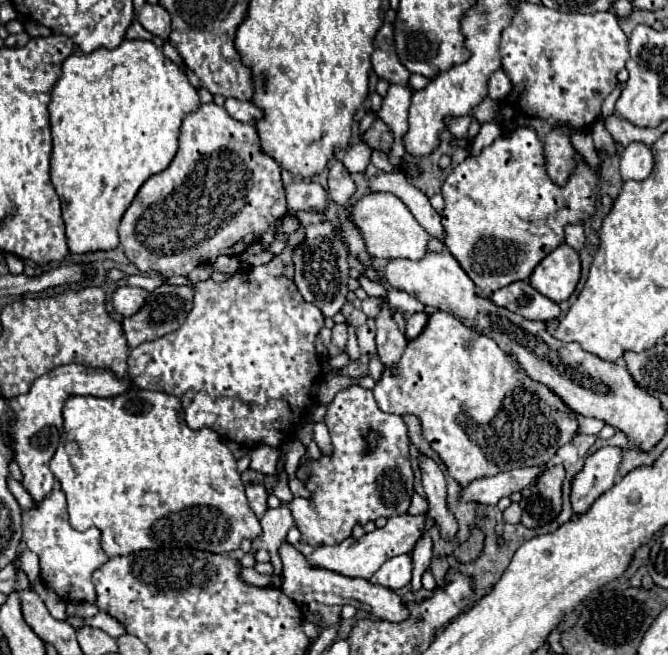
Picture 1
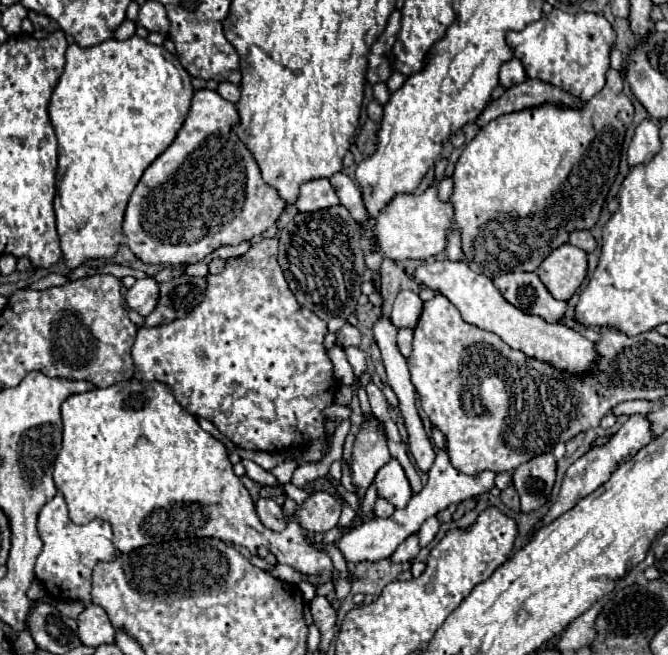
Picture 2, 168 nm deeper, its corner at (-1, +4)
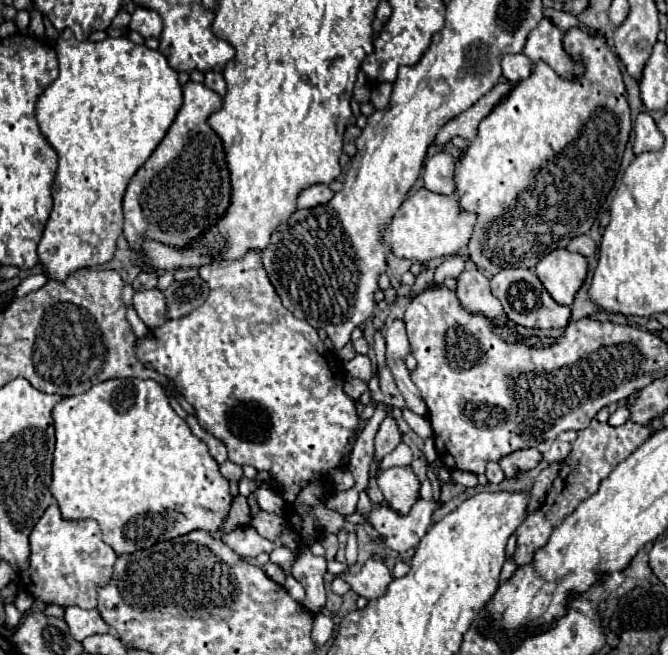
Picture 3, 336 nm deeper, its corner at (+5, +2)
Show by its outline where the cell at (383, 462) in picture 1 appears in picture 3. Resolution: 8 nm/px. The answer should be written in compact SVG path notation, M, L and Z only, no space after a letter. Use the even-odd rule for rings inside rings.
M409 466L381 470L377 476L377 486L389 508L399 514L407 514L411 510L419 492L419 480Z

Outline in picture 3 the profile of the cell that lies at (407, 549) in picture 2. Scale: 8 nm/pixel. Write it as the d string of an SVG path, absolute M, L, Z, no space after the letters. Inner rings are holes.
M417 500L413 510L403 516L393 512L391 508L383 506L383 508L373 508L371 512L363 514L372 527L385 536L385 544L395 550L395 552L405 552L409 548L415 548L421 538L425 536L429 524L431 524L431 514L437 508L435 502L425 502L425 500Z

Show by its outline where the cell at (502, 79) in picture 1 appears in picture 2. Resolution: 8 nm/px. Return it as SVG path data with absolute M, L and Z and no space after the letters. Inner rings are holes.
M511 58L509 62L505 62L501 66L499 80L501 80L501 86L507 88L507 86L513 86L513 84L519 84L519 82L527 80L527 72L525 72L525 78L523 78L523 64L517 58Z

